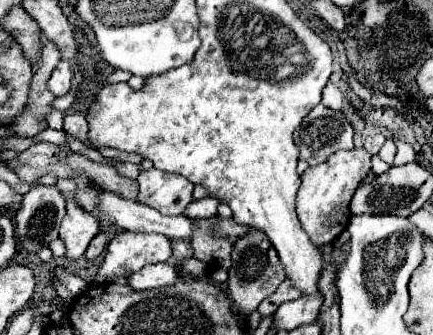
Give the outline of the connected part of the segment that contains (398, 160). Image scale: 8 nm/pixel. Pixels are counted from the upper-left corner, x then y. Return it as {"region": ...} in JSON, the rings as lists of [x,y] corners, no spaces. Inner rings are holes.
{"region":[[[395,139],[395,145],[397,145],[397,155],[395,155],[393,165],[403,165],[403,163],[415,161],[415,151],[413,151],[413,147],[407,141]]]}

